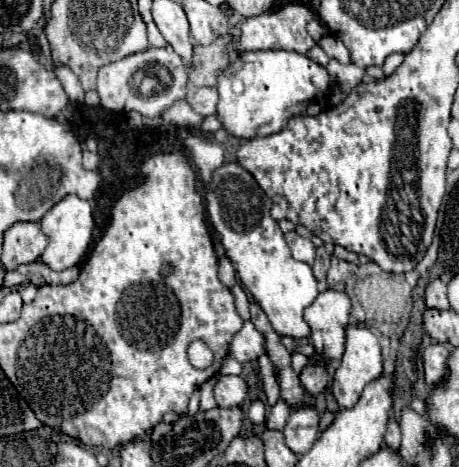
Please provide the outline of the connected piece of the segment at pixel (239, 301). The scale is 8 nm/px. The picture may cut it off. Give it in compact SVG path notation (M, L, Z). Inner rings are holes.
M236 284L231 288L231 292L234 296L234 303L239 316L243 321L250 320L250 301L239 284Z

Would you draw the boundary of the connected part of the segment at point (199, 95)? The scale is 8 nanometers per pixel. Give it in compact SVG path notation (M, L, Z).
M196 88L192 96L186 98L186 102L202 116L216 114L216 104L218 104L218 92L216 88Z

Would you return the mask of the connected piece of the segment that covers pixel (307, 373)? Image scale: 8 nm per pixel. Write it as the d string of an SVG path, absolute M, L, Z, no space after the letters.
M306 366L300 374L300 382L302 386L306 388L306 392L310 392L312 396L322 392L326 388L326 382L328 382L328 372L322 368L322 366Z

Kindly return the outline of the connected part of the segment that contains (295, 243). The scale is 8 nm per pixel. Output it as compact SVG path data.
M288 232L286 234L286 242L288 242L288 246L292 250L292 256L296 260L302 260L306 264L314 264L314 252L316 252L316 248L314 248L314 244L312 244L310 238L302 238L296 232Z

